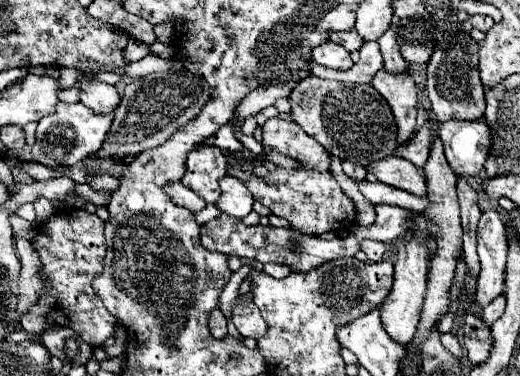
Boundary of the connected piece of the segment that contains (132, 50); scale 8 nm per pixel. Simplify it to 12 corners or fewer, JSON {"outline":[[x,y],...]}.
{"outline":[[129,41],[125,57],[143,59],[149,47],[139,41]]}

